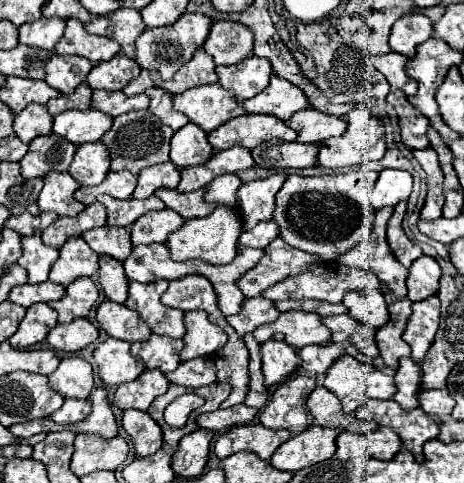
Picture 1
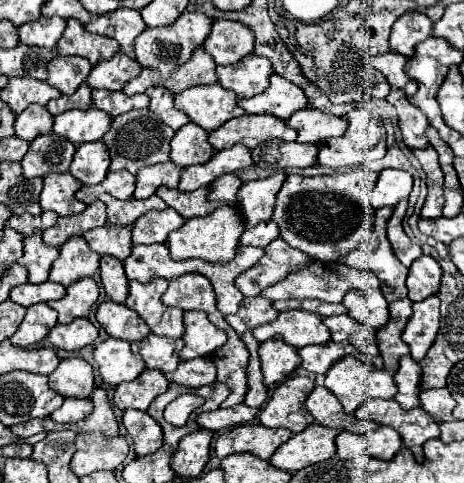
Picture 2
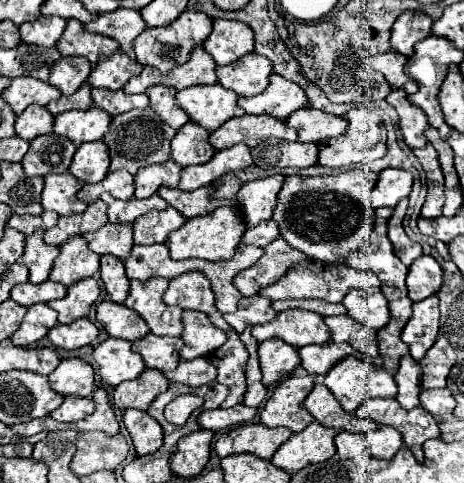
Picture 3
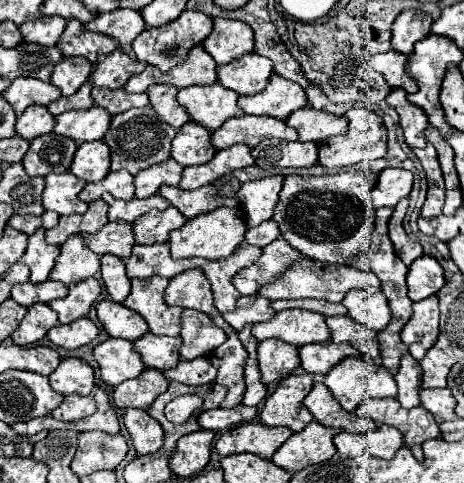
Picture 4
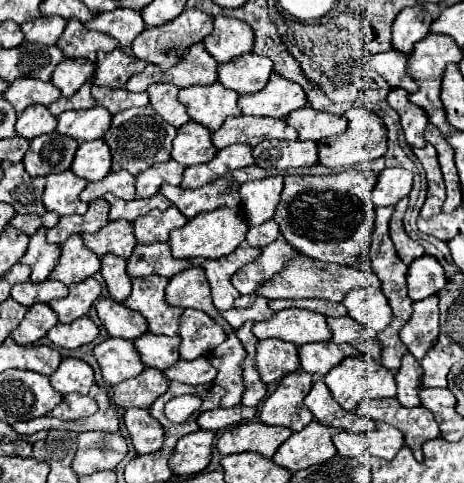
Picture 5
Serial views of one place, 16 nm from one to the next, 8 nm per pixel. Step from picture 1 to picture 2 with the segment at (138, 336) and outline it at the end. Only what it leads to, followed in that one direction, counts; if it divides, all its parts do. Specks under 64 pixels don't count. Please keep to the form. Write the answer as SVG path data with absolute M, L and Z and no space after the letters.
M106 300L96 308L96 320L112 338L122 338L128 342L144 340L150 334L148 324L140 318L138 312L132 312L124 304Z

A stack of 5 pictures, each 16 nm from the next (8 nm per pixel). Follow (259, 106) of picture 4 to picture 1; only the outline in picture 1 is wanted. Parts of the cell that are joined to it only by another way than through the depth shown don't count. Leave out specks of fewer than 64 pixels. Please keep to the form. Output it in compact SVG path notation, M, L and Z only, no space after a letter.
M272 74L264 92L240 102L248 114L272 114L280 120L288 120L294 112L308 108L308 98L292 82Z

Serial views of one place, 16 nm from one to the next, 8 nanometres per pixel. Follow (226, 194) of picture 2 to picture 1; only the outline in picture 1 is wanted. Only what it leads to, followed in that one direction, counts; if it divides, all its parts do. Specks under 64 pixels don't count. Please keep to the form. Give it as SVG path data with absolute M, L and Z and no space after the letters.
M232 174L218 176L206 186L206 202L220 202L226 206L234 206L236 204L234 196L238 188L240 188L238 176L232 176Z

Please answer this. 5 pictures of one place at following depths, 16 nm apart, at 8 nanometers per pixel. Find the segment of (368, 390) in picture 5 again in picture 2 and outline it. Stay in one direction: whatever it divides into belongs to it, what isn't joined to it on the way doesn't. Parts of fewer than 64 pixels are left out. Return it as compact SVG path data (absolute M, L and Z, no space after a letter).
M344 356L326 374L324 386L340 400L344 412L354 412L368 398L394 398L396 384L386 370Z

